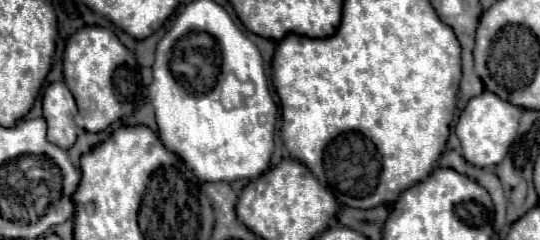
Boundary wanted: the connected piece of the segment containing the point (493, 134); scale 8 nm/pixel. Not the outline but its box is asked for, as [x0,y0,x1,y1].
[456,90,522,168]

